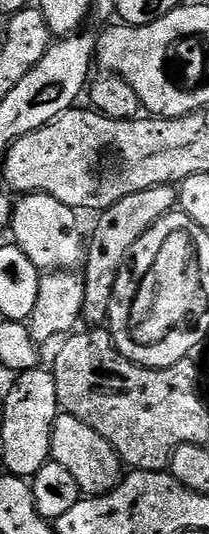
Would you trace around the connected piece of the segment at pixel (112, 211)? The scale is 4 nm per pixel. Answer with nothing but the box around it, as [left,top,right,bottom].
[82,184,177,326]

